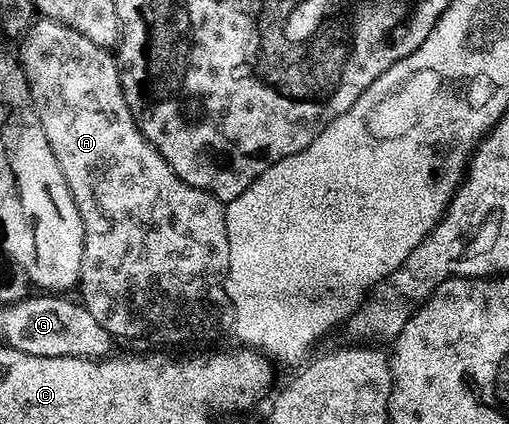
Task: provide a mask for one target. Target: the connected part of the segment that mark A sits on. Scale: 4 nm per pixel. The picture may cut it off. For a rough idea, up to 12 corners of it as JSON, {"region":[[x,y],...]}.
{"region":[[17,56],[83,223],[83,307],[155,346],[230,333],[224,201],[141,134],[116,57]]}

